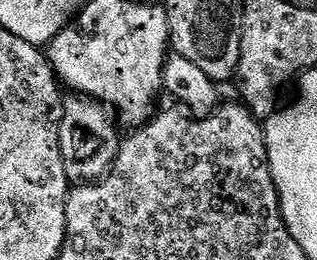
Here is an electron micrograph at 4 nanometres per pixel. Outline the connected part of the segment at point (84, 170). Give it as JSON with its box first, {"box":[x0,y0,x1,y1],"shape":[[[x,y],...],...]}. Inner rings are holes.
{"box":[60,95,122,183],"shape":[[[83,95],[65,96],[60,124],[60,150],[69,182],[91,183],[101,181],[108,175],[122,144],[121,134],[116,134],[116,129],[118,125],[113,114],[100,102]]]}

